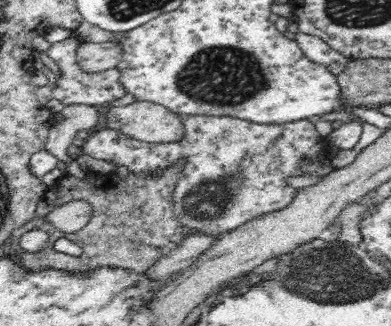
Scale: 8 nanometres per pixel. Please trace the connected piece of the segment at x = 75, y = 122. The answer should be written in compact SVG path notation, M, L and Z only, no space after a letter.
M65 104L60 113L63 118L50 125L44 148L67 163L71 160L66 152L71 141L75 140L81 130L97 126L99 109L87 104Z

